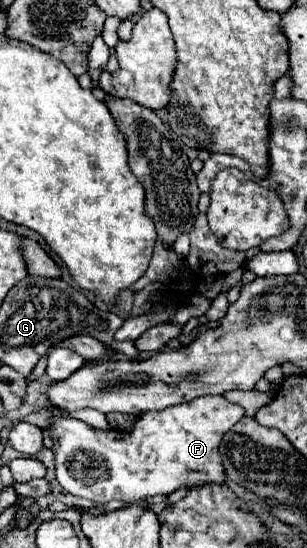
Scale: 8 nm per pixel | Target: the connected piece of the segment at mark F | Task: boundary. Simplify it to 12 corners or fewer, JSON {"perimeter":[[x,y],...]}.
{"perimeter":[[224,397],[142,413],[130,433],[48,427],[56,481],[104,505],[224,483]]}

